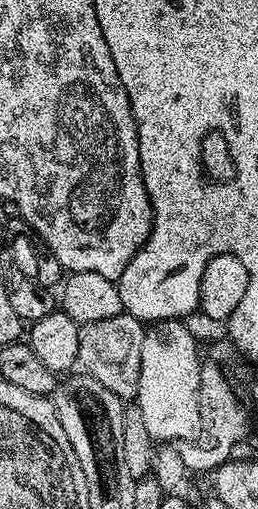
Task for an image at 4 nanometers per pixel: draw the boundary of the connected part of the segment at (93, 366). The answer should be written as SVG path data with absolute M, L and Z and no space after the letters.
M120 312L113 318L99 319L80 325L78 335L78 365L87 376L93 377L106 391L118 395L120 400L128 403L135 398L138 391L138 375L142 371L142 339L145 322Z

